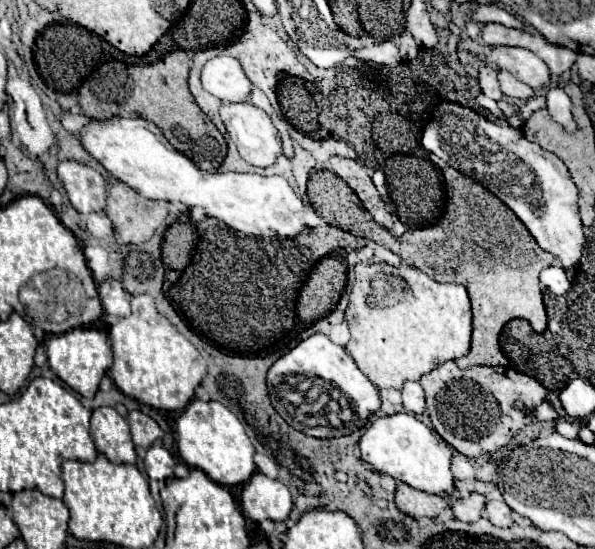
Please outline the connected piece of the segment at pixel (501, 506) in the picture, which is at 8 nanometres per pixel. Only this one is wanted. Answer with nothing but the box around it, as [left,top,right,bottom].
[490,502,514,528]

